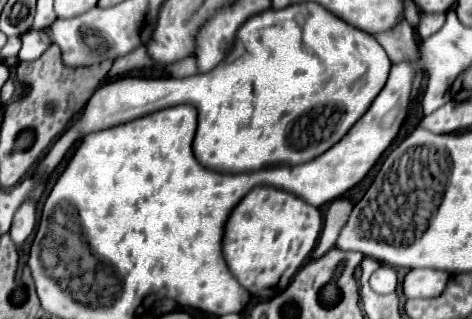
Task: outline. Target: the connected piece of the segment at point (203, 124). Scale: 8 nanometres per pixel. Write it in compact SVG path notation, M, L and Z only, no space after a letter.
M294 3L284 9L266 9L264 13L248 19L238 29L236 39L244 47L242 55L234 61L222 61L208 73L198 73L186 79L122 77L100 87L86 103L80 119L50 147L32 177L46 183L72 145L88 133L122 125L180 103L190 103L198 109L194 155L204 167L222 173L244 173L268 165L302 165L328 151L346 135L346 131L366 113L370 103L382 91L392 67L382 45L372 35L344 23L340 17L316 3Z

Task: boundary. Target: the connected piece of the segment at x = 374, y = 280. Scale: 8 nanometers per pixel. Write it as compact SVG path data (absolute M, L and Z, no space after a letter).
M382 265L378 271L372 273L370 287L376 293L394 293L396 287L398 287L398 273L392 267Z

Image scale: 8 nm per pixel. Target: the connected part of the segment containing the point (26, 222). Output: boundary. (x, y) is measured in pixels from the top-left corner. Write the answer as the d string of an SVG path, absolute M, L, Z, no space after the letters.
M26 199L20 209L14 215L12 227L10 227L10 237L16 245L24 243L26 237L32 233L36 225L36 201L34 199Z

